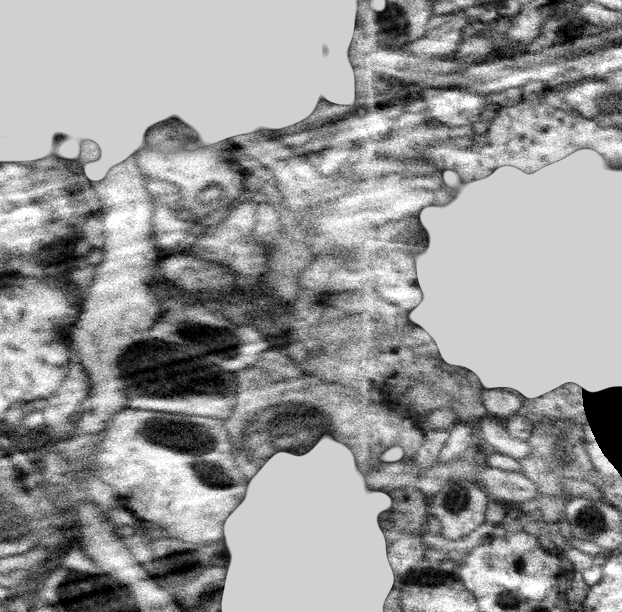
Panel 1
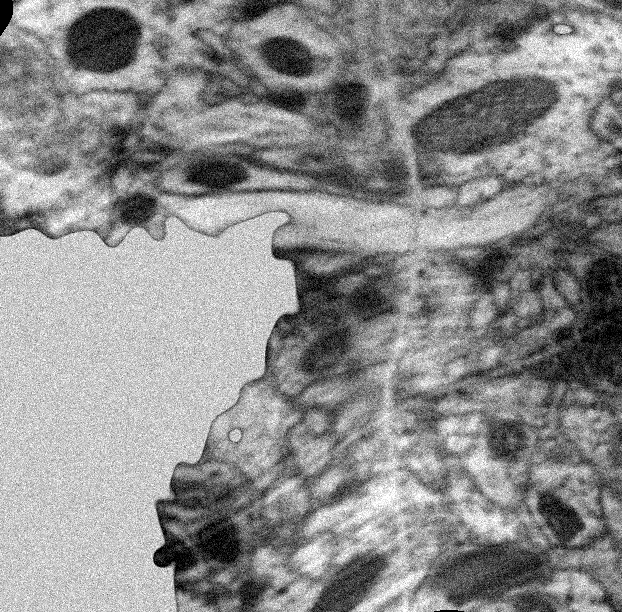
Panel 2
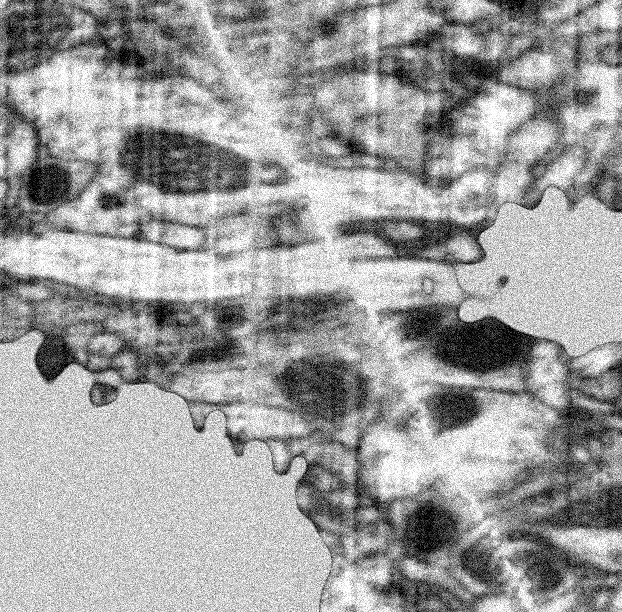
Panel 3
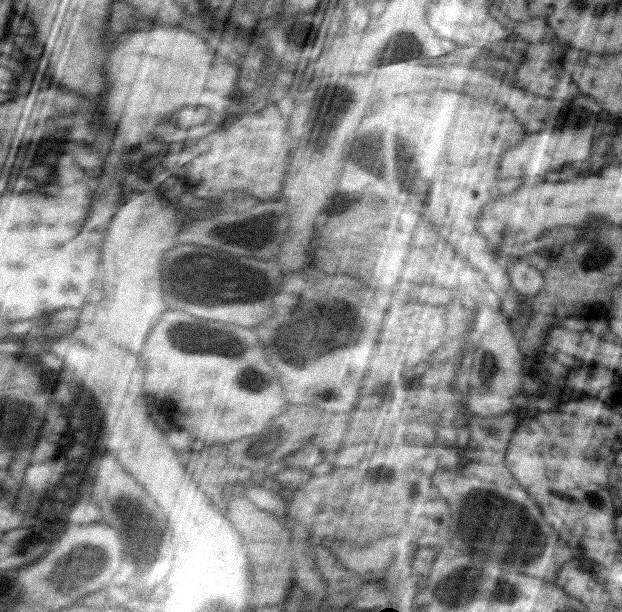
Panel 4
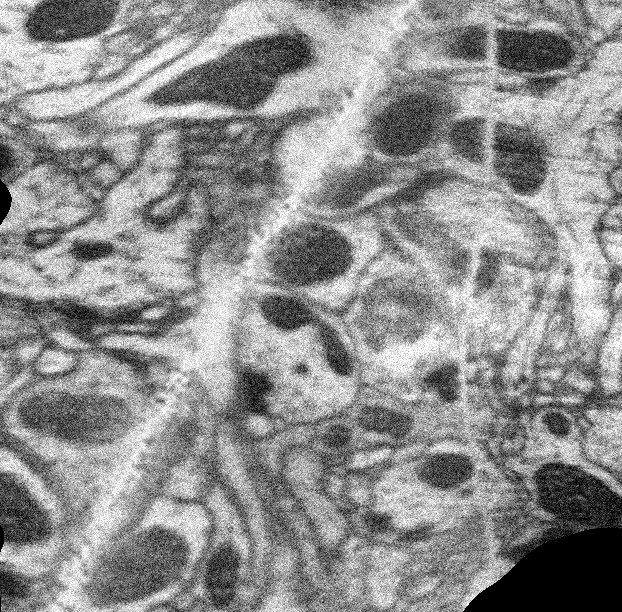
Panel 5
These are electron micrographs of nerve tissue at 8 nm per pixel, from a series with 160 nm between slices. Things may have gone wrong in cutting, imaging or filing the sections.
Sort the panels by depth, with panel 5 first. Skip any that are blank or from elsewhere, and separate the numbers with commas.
5, 4, 1, 3, 2

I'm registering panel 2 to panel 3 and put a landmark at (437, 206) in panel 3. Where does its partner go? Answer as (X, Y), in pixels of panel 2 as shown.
(222, 140)

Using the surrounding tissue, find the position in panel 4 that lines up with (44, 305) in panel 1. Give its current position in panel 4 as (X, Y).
(36, 232)

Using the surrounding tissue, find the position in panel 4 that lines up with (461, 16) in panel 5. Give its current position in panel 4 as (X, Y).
(324, 31)

